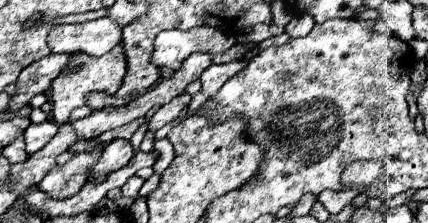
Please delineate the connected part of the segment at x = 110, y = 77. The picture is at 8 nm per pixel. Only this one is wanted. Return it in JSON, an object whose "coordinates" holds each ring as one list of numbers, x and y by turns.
{"coordinates":[[118,43,116,49,108,51,106,55,100,55,100,57,88,57,84,53,72,53,70,57,72,57,70,63,52,81,52,89,50,89,50,95,52,95,52,119,58,125,68,121,72,109,76,109,80,105,86,105,86,97,90,93,104,91,104,93,114,95,122,85,122,79,124,79,124,73,126,73,126,63,128,63,122,43]]}

